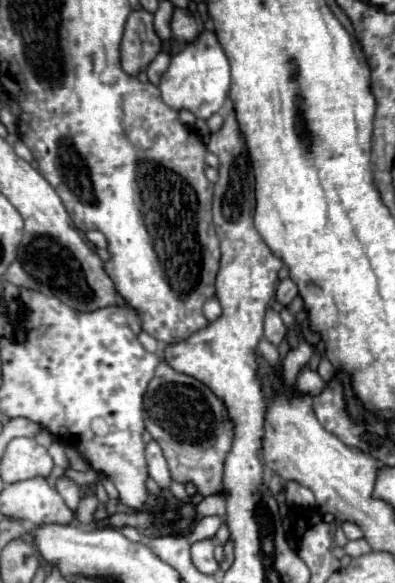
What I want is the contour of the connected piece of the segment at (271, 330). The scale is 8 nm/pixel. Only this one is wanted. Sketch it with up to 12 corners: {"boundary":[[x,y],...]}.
{"boundary":[[268,311],[264,337],[272,345],[280,345],[286,335],[278,311]]}

